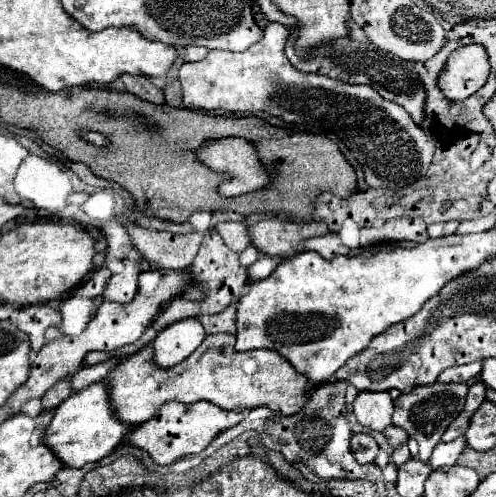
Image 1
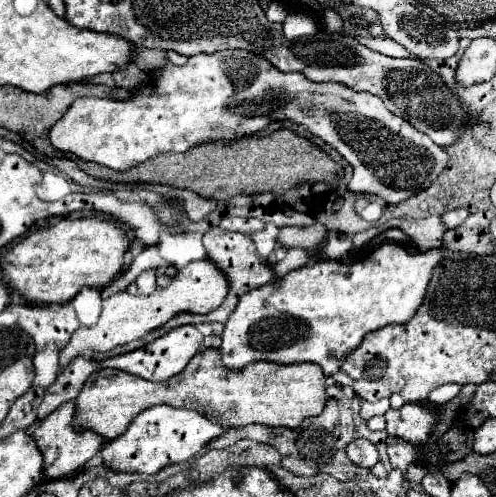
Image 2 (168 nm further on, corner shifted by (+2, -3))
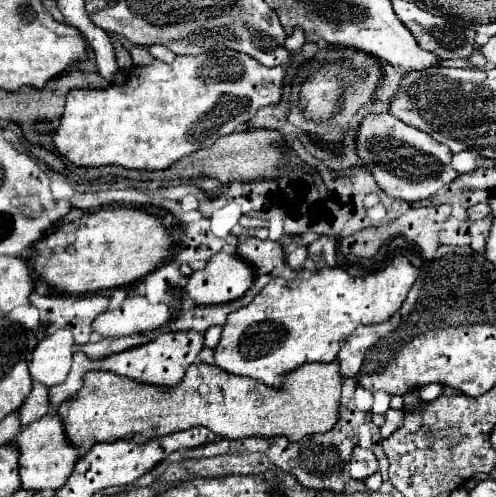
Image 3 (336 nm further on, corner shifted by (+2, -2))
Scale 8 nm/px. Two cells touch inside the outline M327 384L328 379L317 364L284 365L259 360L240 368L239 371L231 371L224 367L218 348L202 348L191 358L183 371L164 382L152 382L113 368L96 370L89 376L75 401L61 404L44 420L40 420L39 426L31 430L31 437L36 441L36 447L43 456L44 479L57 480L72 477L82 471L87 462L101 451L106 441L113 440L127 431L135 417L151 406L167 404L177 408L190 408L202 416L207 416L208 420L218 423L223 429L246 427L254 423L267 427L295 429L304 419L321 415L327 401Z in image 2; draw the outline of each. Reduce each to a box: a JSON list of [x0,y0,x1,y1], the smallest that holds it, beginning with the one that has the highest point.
[[74,348,328,440],[31,401,106,480]]

